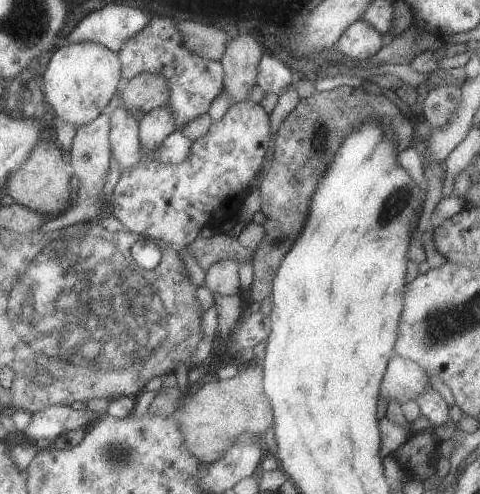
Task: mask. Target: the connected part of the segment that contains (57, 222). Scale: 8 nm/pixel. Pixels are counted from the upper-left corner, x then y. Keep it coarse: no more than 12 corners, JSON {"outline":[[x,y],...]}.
{"outline":[[110,119],[76,127],[70,172],[80,184],[67,212],[38,233],[98,219],[112,156]]}

